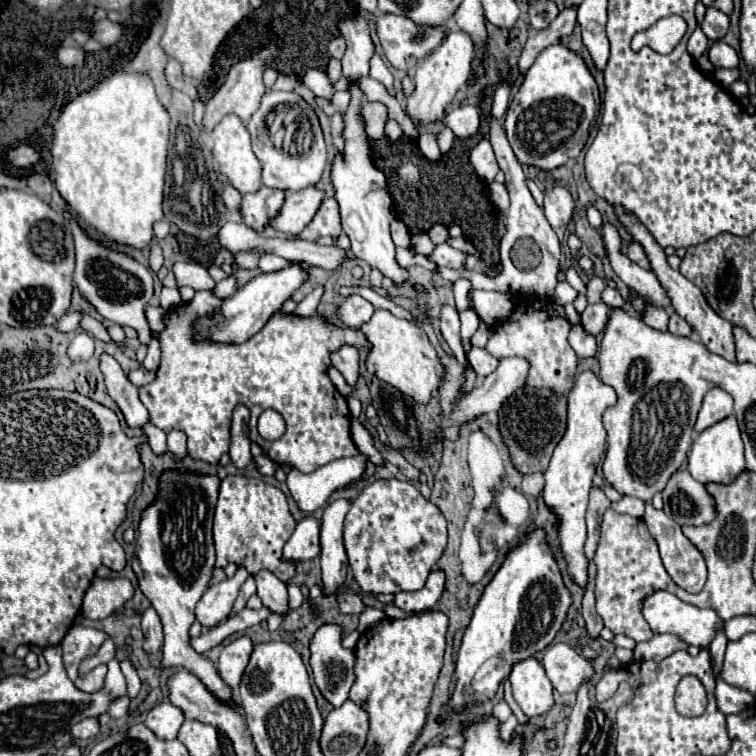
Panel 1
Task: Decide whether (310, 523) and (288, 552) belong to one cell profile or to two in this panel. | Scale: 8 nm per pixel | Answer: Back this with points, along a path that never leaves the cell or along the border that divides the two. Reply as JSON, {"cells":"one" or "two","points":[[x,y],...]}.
{"cells":"one","points":[[301,536]]}

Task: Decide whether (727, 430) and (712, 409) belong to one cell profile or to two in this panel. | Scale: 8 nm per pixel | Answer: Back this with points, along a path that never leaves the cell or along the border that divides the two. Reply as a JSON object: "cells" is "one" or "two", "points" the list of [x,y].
{"cells":"two","points":[[695,433],[704,432],[707,428],[713,426],[713,424],[716,424],[717,422],[720,422],[721,420],[727,418],[727,416],[734,415]]}

